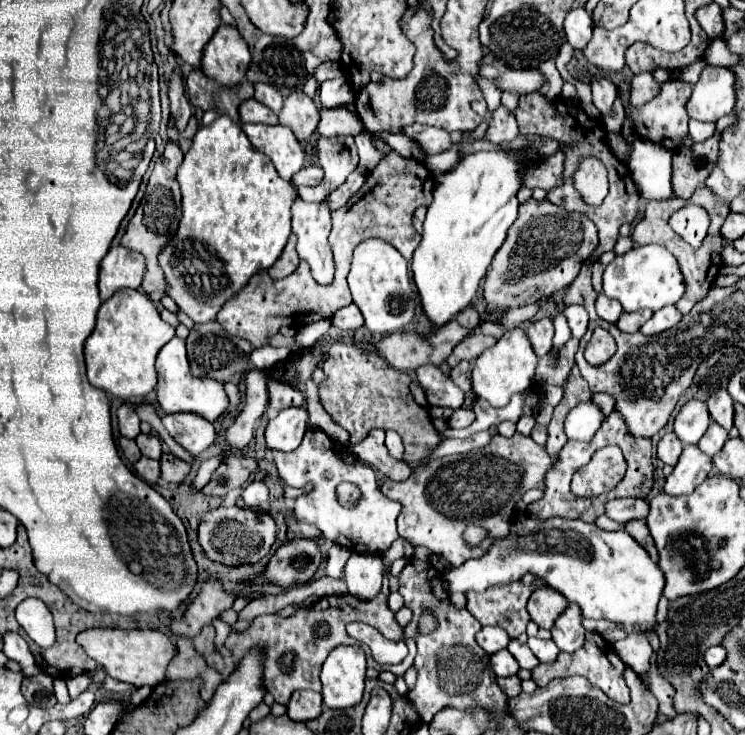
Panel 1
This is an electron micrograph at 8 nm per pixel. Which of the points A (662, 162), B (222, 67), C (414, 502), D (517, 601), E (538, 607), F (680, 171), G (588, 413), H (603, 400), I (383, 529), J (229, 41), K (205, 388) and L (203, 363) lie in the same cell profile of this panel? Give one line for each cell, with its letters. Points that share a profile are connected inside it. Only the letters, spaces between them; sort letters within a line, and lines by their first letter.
A
B J
C
D
E
F
G
H
I
K
L

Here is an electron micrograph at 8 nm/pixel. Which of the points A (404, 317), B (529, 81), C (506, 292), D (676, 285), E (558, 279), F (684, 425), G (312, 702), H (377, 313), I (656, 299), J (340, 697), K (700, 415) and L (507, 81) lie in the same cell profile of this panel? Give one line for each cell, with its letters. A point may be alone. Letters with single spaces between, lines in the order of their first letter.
A H
B L
C E
D I
F K
G
J

